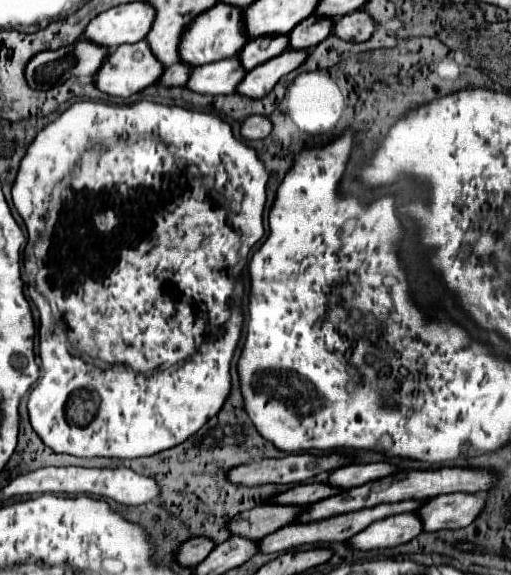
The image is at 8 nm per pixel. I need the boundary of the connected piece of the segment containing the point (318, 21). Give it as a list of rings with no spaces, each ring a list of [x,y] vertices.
[[[310,16],[302,20],[290,34],[290,48],[308,50],[332,34],[334,20],[326,16]]]

